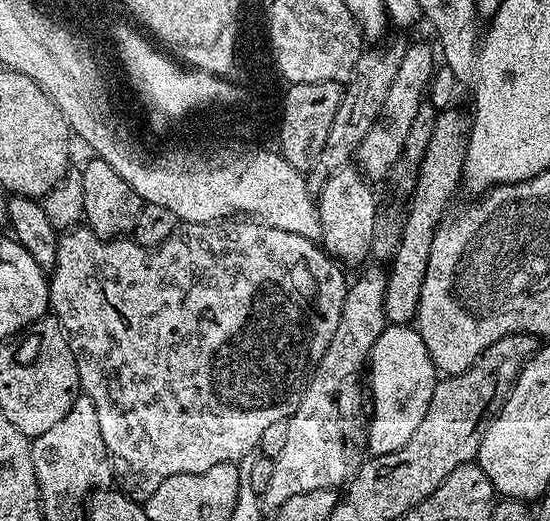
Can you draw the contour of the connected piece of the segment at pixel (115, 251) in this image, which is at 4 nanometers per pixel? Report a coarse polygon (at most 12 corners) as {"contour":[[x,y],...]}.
{"contour":[[61,232],[117,486],[245,460],[348,279],[315,240]]}

